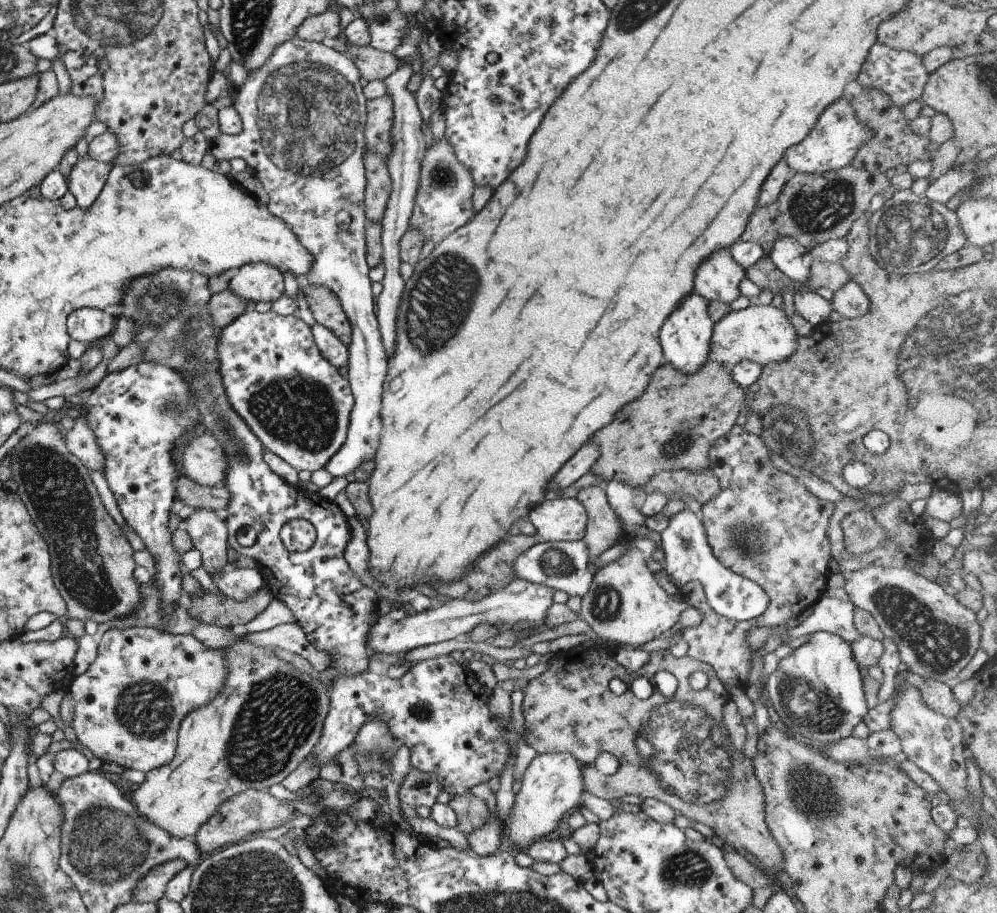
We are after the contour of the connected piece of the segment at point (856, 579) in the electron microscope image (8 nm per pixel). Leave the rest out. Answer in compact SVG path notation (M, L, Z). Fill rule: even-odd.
M874 562L871 566L844 572L844 590L850 604L869 612L882 636L895 644L901 667L951 688L958 682L957 674L980 645L980 626L976 614L960 606L942 589L905 566L881 566Z

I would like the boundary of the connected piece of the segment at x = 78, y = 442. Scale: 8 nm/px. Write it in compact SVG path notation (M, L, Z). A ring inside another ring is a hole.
M83 413L73 419L73 426L66 431L65 448L71 452L87 470L103 473L105 454L97 448L97 441L93 436L93 430L89 428Z

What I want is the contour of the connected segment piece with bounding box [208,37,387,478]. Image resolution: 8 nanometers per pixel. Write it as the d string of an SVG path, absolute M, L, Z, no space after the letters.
M293 37L277 44L257 70L247 72L244 82L234 87L235 101L232 107L239 115L241 129L237 134L218 133L210 141L208 153L219 160L242 158L252 175L261 182L267 193L267 210L283 221L297 236L297 242L313 256L313 264L305 275L307 284L325 286L337 295L350 324L350 341L347 346L347 380L353 396L353 408L349 413L346 439L343 446L323 468L332 478L344 477L361 462L373 458L373 452L381 436L379 408L387 363L378 324L374 314L374 298L367 277L365 262L364 188L366 178L363 166L365 140L363 125L366 105L359 87L359 73L355 64L343 53L321 43Z

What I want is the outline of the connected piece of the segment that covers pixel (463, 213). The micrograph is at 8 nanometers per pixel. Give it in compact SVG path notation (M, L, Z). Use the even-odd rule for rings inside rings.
M445 136L437 140L433 139L429 147L425 146L425 154L419 166L419 188L413 200L408 229L421 232L425 242L439 244L443 238L449 236L450 232L469 220L473 209L471 194L474 186L469 170L457 160Z

